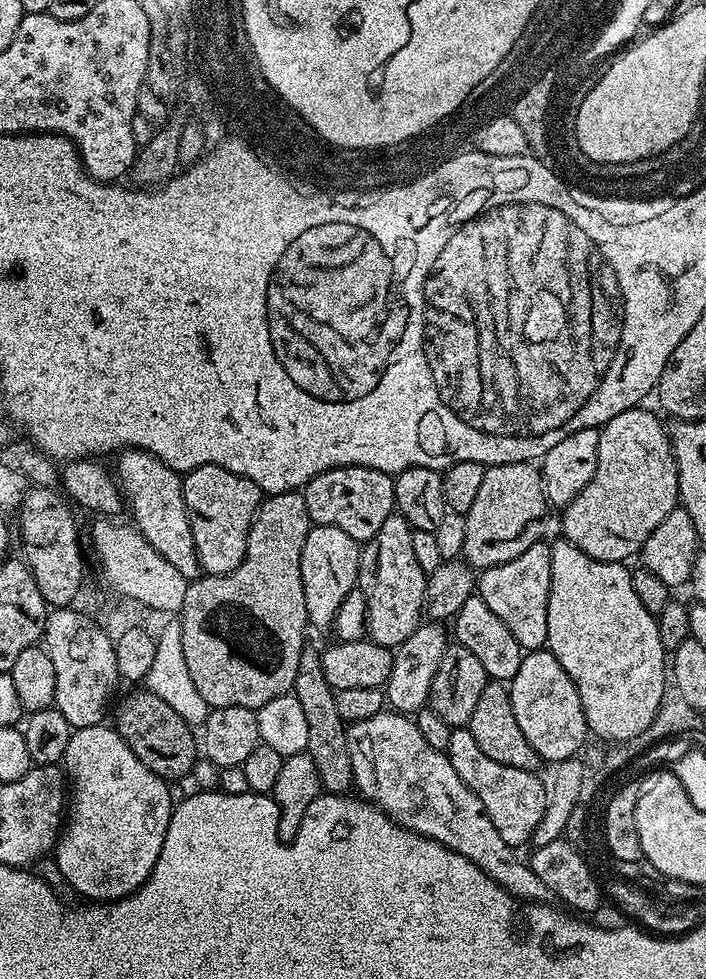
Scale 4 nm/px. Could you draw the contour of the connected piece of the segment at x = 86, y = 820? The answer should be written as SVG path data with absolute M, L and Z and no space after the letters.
M107 723L86 726L85 728L75 729L70 738L70 742L66 746L66 754L62 761L63 767L76 780L80 780L76 784L76 797L71 797L70 803L66 808L66 819L62 824L62 831L56 841L54 849L54 859L58 864L58 868L62 872L65 879L65 885L70 889L73 888L80 896L85 896L88 902L111 902L120 900L124 896L136 892L148 880L148 875L154 870L154 862L158 862L158 854L162 854L162 842L166 838L166 830L170 826L170 818L174 807L174 799L168 793L169 785L158 774L154 774L154 770L150 770L146 766L142 766L142 762L138 762L138 754L134 754L134 750L130 750L130 746L126 746L126 742L116 732L115 727L109 726Z

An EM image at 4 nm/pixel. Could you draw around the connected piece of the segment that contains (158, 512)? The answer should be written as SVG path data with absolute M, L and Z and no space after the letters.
M124 450L115 457L114 475L119 483L127 507L132 508L131 523L142 533L147 542L166 558L189 582L201 575L198 550L190 530L190 518L184 501L184 481L181 473L166 466L157 456L139 450Z

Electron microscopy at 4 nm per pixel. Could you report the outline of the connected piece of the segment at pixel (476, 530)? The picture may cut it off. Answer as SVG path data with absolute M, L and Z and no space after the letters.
M535 463L507 464L485 468L482 486L474 497L474 506L466 513L466 542L463 559L473 569L483 570L502 566L510 558L530 550L541 543L544 532L544 515L550 511L548 495L544 492L544 478Z

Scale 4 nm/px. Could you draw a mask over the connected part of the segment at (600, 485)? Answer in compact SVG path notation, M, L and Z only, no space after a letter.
M641 406L622 410L618 418L610 418L610 422L604 424L598 438L598 466L594 470L594 478L590 478L588 485L563 509L563 539L595 560L615 564L628 562L631 556L635 557L644 549L646 538L662 526L662 518L679 505L678 466L668 440L668 428L646 409Z

